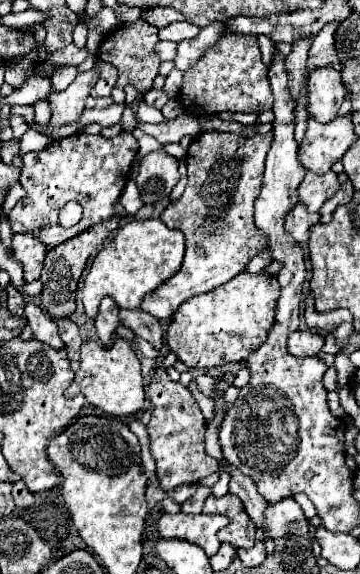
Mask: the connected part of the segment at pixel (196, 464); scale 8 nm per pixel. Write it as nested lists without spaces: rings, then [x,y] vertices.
[[[158,367],[152,381],[146,387],[146,395],[152,403],[152,417],[146,425],[150,439],[150,453],[156,461],[156,475],[164,491],[172,491],[180,485],[198,483],[216,471],[216,459],[204,451],[204,417],[190,395],[188,387],[178,381],[170,381],[164,367]]]

